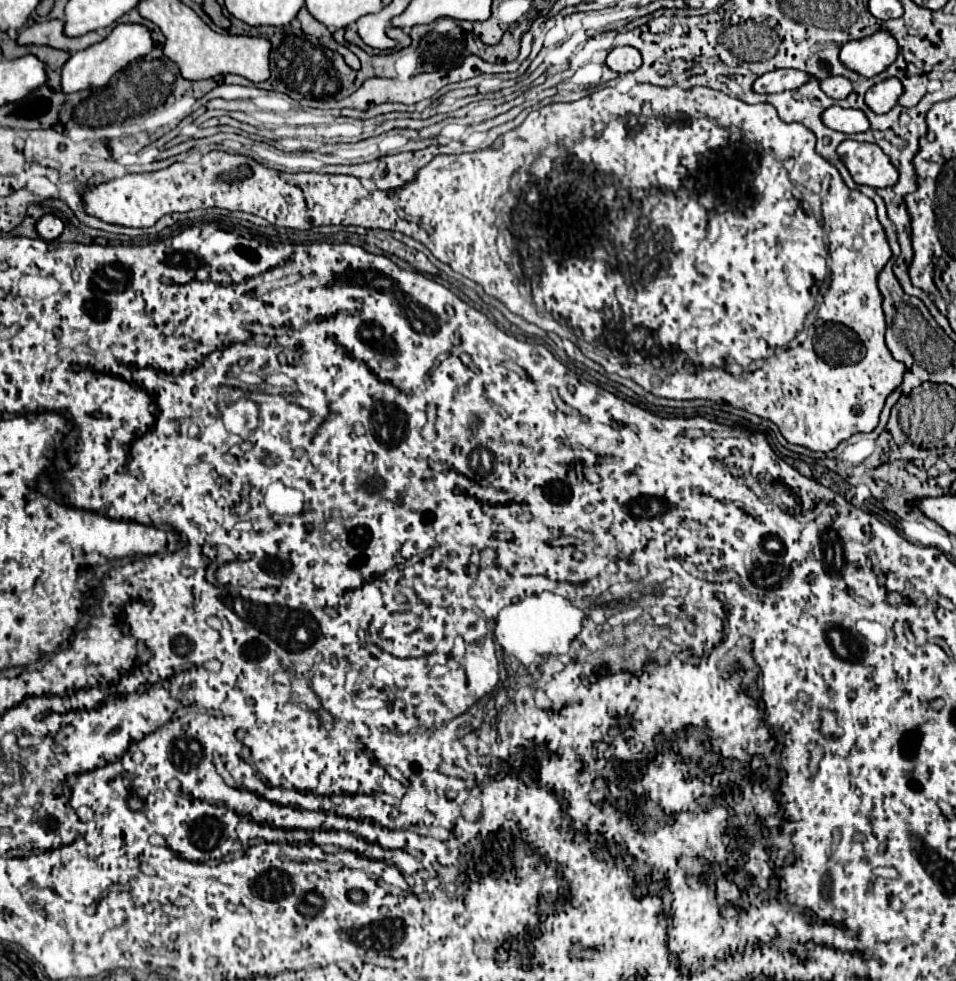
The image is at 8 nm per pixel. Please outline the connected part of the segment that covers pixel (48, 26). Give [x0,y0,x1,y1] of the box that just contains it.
[18,20,102,52]

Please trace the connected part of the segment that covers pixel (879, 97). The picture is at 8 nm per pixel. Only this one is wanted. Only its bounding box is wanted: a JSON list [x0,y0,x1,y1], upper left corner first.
[866,78,902,114]

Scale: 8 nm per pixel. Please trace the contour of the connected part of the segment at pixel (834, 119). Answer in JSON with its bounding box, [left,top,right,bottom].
[822,106,870,134]

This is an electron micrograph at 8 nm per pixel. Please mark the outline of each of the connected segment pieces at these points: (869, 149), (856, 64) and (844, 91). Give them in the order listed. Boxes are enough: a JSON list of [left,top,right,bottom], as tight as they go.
[[838,140,898,188],[840,30,898,78],[820,76,852,100]]

